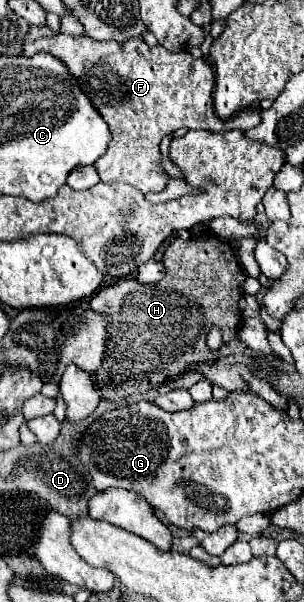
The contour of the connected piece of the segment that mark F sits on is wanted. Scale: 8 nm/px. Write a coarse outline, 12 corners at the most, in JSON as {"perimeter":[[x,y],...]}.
{"perimeter":[[54,34],[60,58],[108,122],[102,182],[160,192],[166,134],[248,130],[222,120],[214,74],[142,40]]}

